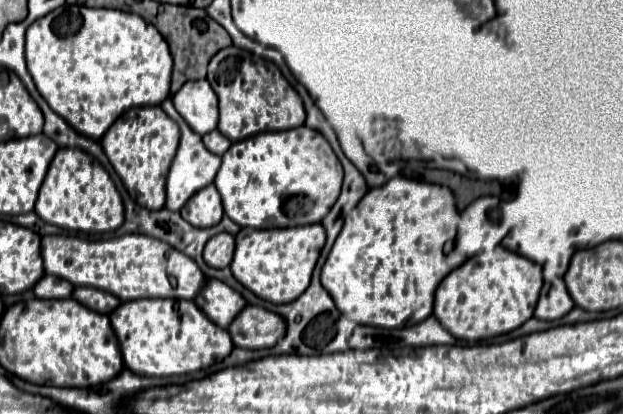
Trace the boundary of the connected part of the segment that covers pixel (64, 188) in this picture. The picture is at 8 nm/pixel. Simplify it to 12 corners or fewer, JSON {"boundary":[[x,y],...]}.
{"boundary":[[83,149],[55,153],[35,213],[87,233],[125,221],[121,195]]}

